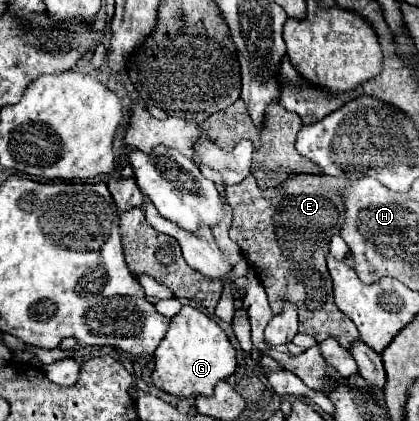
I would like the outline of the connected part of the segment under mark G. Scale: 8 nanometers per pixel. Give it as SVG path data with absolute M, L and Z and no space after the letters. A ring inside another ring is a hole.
M183 305L181 311L171 319L165 337L155 349L155 371L151 381L157 389L181 399L211 395L219 381L225 381L229 375L233 375L235 367L235 349L223 329L195 307Z

